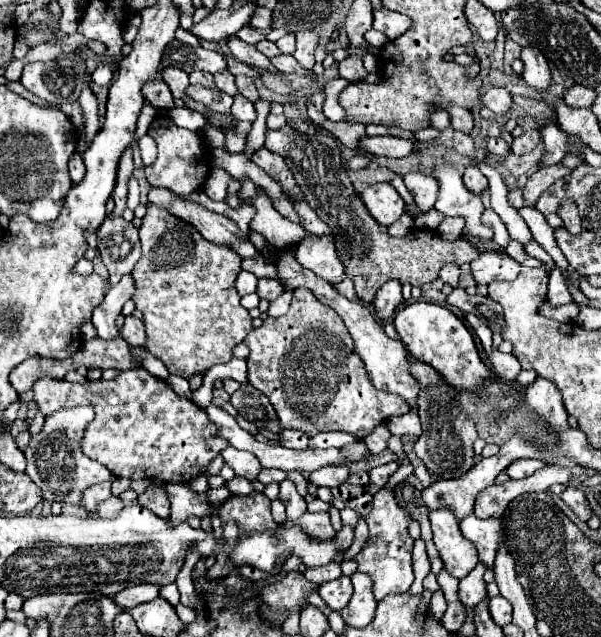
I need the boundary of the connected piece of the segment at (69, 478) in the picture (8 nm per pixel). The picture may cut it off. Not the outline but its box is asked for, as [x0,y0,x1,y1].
[25,406,111,504]

